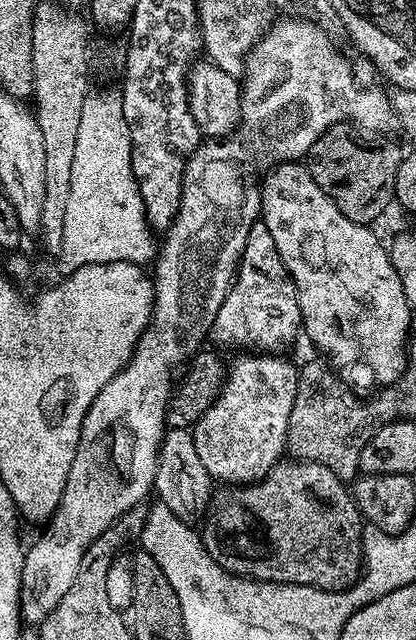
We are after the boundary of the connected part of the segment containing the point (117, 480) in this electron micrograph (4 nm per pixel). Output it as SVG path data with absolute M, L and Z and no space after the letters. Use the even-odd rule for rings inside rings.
M281 16L270 25L269 29L262 34L259 41L251 48L251 52L245 58L245 73L241 87L241 113L233 133L224 140L202 141L201 145L189 155L186 161L183 180L181 181L181 203L177 209L177 214L173 217L172 222L169 223L168 230L164 231L163 238L165 238L165 243L162 246L160 243L159 249L155 254L155 261L151 266L153 317L149 319L149 326L141 334L139 344L135 348L131 360L125 365L124 370L118 372L98 392L93 403L87 408L85 419L81 425L81 435L79 436L79 444L75 452L75 460L71 460L71 472L67 472L67 484L63 488L63 496L55 508L53 517L49 519L44 527L44 530L46 529L45 535L33 547L30 545L26 549L25 559L23 560L23 572L21 573L21 591L19 592L21 616L26 623L40 624L52 612L55 604L59 604L59 600L67 592L67 588L71 588L71 580L75 580L75 572L79 572L79 563L83 561L83 552L87 552L87 548L91 548L93 541L99 536L103 536L103 532L107 532L107 528L111 528L111 524L115 519L123 516L123 512L142 505L146 501L145 497L148 496L149 490L152 491L154 489L153 481L157 471L157 453L167 429L165 413L169 407L169 395L172 394L175 385L173 370L178 369L177 371L180 371L192 359L193 355L206 345L211 324L215 324L215 316L219 316L219 308L223 308L223 300L227 300L227 292L233 287L233 279L237 276L237 266L241 262L243 248L247 244L247 236L251 232L253 225L261 217L262 175L270 168L282 162L295 162L304 159L315 144L315 140L319 140L319 136L323 136L323 132L327 132L327 128L331 128L336 122L351 122L354 126L365 132L389 132L389 129L394 129L397 126L397 114L393 111L390 95L388 93L384 94L381 90L369 90L373 88L366 88L362 83L356 81L355 70L351 62L349 66L348 60L333 47L332 40L316 25L320 26L316 21L310 20L305 16Z

